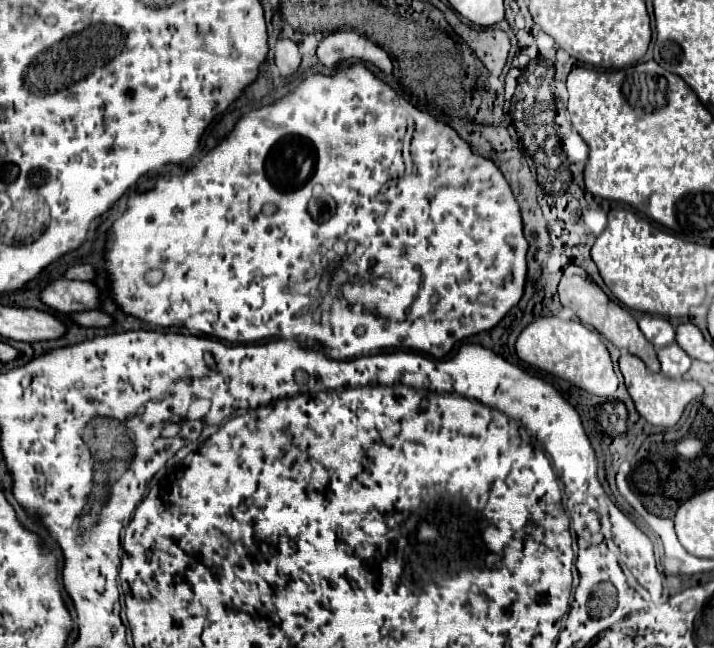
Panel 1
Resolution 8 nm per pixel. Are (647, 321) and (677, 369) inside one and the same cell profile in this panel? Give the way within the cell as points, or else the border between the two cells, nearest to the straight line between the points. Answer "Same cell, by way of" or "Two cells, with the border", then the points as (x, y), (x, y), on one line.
Two cells, with the border (657, 350), (664, 348), (665, 346), (671, 345), (673, 342), (675, 342)

